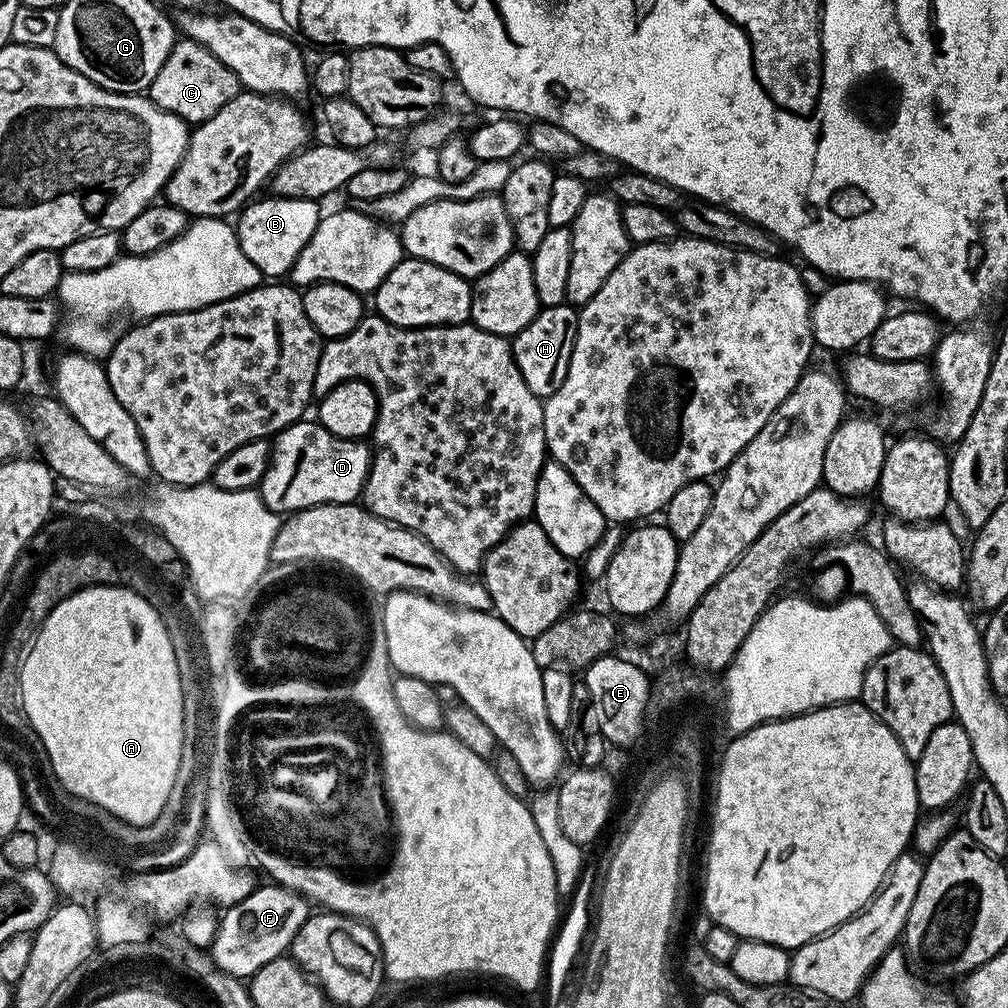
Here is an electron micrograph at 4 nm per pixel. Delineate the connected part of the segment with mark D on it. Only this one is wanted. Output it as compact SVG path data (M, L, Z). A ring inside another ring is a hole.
M308 419L297 420L271 441L268 469L258 485L262 502L271 512L291 514L319 504L350 504L361 499L372 465L371 447L363 439L344 440L330 434L315 419Z

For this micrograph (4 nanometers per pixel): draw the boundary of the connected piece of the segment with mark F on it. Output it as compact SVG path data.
M264 882L261 888L260 885L253 887L251 894L242 898L242 902L223 909L212 940L210 959L227 976L251 978L266 963L291 949L294 934L302 930L309 915L310 904L304 897L289 888L281 888L275 882Z

